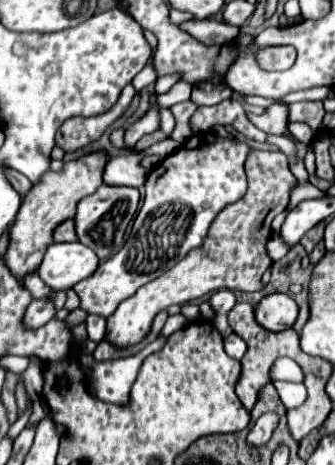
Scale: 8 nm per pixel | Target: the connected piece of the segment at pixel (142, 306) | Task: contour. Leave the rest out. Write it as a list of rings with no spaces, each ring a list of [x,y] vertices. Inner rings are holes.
[[[252,150],[246,160],[248,192],[242,200],[228,206],[214,220],[202,246],[190,250],[172,270],[164,272],[156,280],[144,284],[134,296],[124,300],[120,308],[106,320],[106,340],[124,348],[140,342],[160,310],[172,304],[184,304],[194,298],[216,290],[240,290],[256,292],[262,290],[262,274],[272,264],[266,244],[272,234],[272,218],[286,210],[290,202],[290,192],[296,186],[296,178],[288,168],[288,160],[282,152],[260,152]]]

